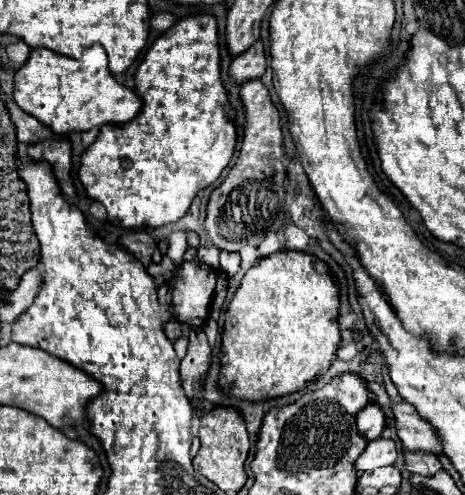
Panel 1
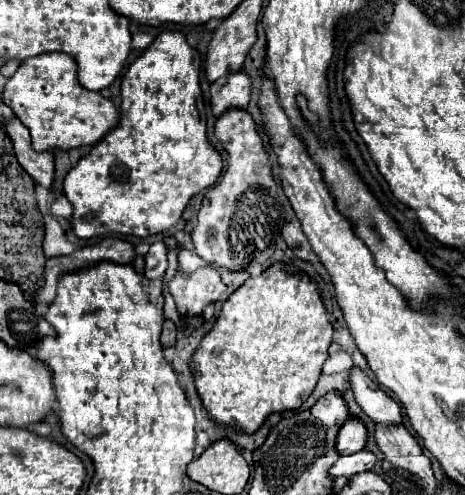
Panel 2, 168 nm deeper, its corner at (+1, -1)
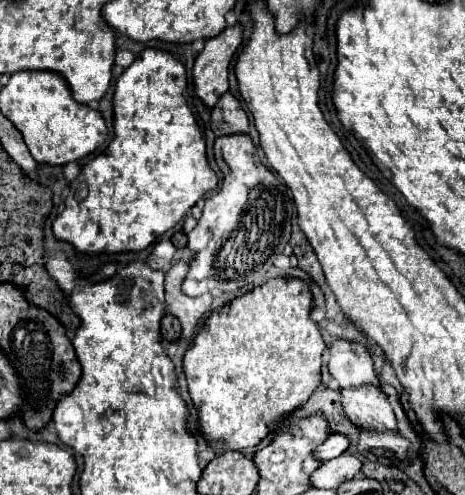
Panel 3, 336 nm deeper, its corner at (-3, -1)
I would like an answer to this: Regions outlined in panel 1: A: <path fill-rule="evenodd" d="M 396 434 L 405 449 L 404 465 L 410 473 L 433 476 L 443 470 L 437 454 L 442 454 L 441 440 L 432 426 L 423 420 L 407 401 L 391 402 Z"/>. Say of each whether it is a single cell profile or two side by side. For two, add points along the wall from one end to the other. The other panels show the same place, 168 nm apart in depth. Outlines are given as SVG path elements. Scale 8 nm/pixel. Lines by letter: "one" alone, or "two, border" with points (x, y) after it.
A: two, border (405, 449), (413, 451), (426, 450), (431, 451), (435, 455)

